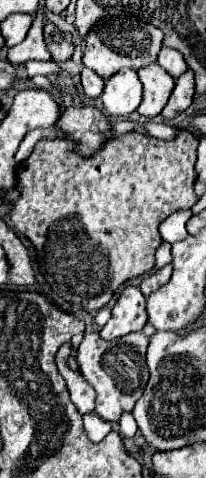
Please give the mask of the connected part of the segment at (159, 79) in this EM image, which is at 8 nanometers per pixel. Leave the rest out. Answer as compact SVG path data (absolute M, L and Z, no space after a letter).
M151 63L143 69L139 69L137 73L139 73L139 81L143 83L143 101L137 109L137 113L153 119L163 111L173 87L175 87L175 79L159 63Z

